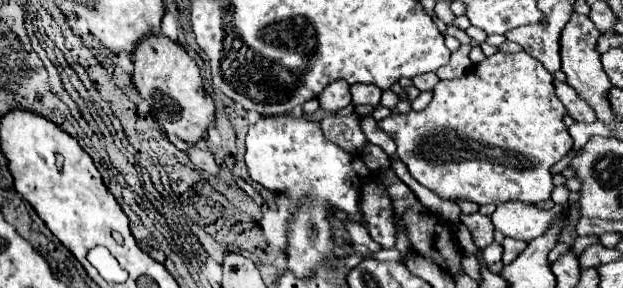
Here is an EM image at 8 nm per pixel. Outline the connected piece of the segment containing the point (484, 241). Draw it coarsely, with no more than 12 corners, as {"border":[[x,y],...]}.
{"border":[[479,212],[461,214],[461,222],[471,230],[475,244],[481,250],[493,242],[489,216]]}

